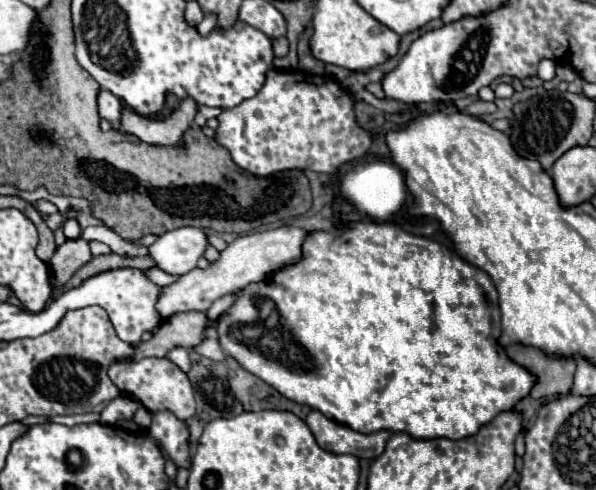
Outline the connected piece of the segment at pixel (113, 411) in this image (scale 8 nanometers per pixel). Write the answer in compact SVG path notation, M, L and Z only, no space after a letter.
M119 396L115 400L111 400L105 410L101 412L101 424L115 424L119 418L133 418L135 410L139 408L141 404L129 396Z

